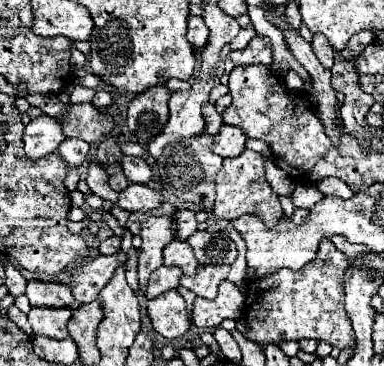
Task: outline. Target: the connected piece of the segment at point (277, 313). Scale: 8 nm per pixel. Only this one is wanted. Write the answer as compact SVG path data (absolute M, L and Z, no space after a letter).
M323 239L315 261L301 271L279 269L265 279L251 281L247 287L243 317L249 325L245 337L259 345L277 345L285 339L321 339L339 349L351 347L355 335L343 307L343 271L349 263L347 255L337 251L329 239Z

